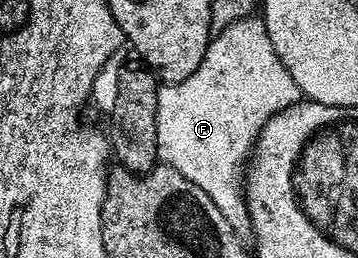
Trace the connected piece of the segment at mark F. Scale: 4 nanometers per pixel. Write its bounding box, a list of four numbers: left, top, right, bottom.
[157,17,301,232]

